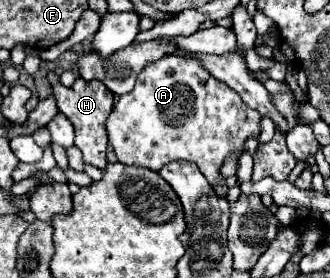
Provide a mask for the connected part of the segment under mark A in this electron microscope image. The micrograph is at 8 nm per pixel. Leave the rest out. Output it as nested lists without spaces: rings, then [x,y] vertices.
[[[166,55],[158,63],[148,65],[136,79],[136,87],[132,93],[118,97],[112,113],[106,119],[106,133],[112,145],[116,159],[124,165],[140,165],[152,171],[160,171],[166,163],[172,161],[190,161],[196,163],[202,175],[208,179],[210,187],[214,187],[216,195],[226,197],[228,185],[220,175],[220,167],[226,155],[244,151],[244,141],[250,135],[260,133],[260,113],[244,105],[240,95],[232,91],[226,83],[212,79],[208,71],[200,67],[196,59],[180,59],[176,55]]]

